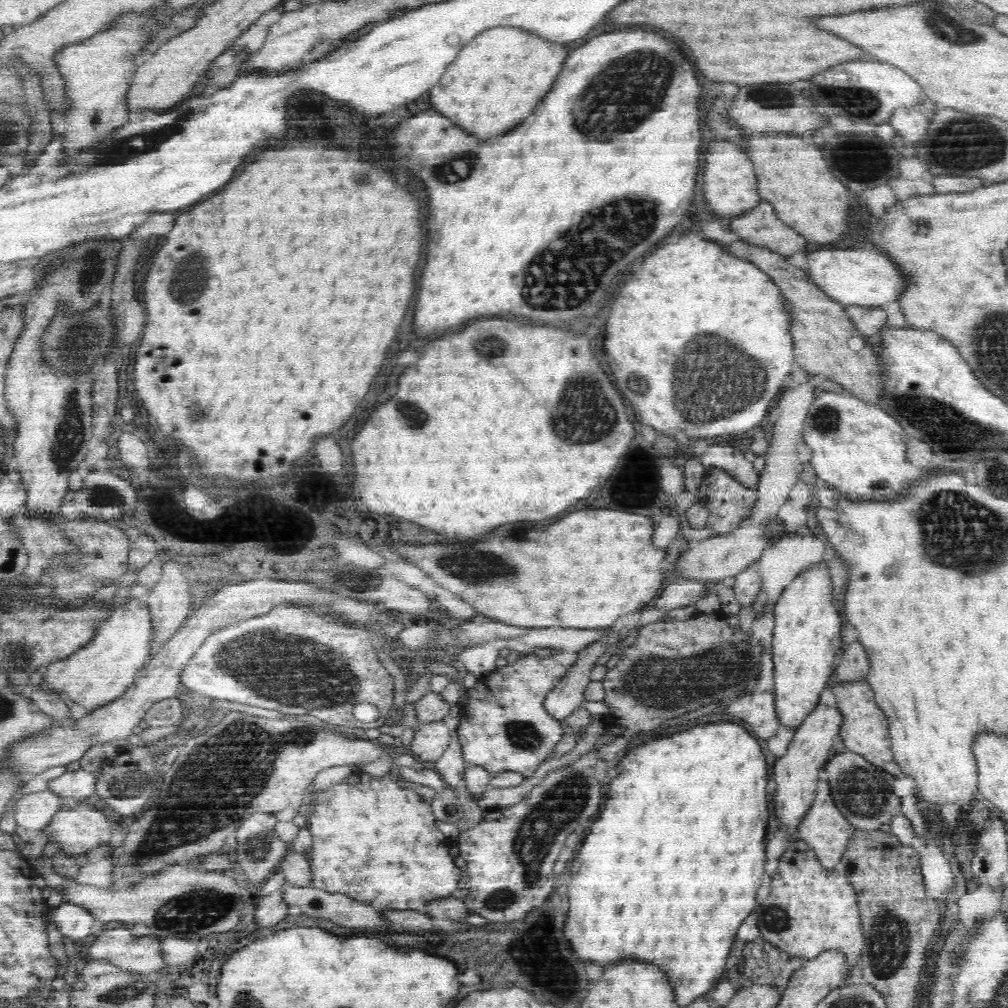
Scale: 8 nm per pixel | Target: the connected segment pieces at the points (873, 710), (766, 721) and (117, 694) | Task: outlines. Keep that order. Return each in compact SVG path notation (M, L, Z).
M867 680L846 681L835 684L833 689L838 710L842 713L842 724L839 730L840 740L846 745L848 751L861 754L871 764L894 776L903 777L900 766L893 758L891 750L891 737L887 716L875 702L875 694Z
M774 692L744 693L724 708L724 713L730 718L738 718L740 721L750 723L750 729L760 739L772 738L780 726L776 714Z
M128 598L118 610L98 628L96 636L78 653L60 662L50 663L41 680L43 688L67 697L84 713L108 704L112 698L120 698L133 684L146 662L152 658L150 641L153 637L151 616L144 598Z

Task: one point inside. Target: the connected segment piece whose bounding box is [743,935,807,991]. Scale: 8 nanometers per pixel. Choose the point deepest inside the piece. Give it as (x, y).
(765, 963)

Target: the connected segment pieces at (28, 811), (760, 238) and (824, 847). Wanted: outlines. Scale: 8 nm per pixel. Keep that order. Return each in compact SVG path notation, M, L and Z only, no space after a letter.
M49 789L23 794L16 800L13 808L15 822L25 830L44 830L53 816L67 804L74 808L78 802L58 797Z
M766 200L733 217L730 230L740 234L740 240L766 247L786 258L808 250L808 240L778 218L774 206Z
M819 780L815 786L814 804L810 806L799 822L798 838L814 850L826 870L836 871L835 866L840 862L847 842L853 837L853 832L854 827L834 803L829 782Z

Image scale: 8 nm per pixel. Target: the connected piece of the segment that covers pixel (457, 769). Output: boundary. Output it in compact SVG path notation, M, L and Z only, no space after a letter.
M453 732L453 739L448 749L430 765L444 781L444 784L450 787L457 787L462 783L467 766L462 758L461 744L454 736L455 734L456 732Z

